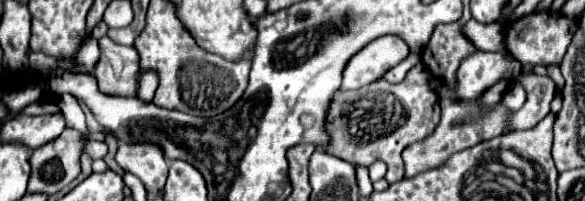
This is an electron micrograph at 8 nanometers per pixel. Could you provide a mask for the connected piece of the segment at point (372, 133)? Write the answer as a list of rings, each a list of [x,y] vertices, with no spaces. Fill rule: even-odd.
[[[416,66],[400,84],[374,82],[358,90],[338,90],[328,106],[326,132],[330,142],[324,152],[352,164],[370,166],[374,160],[384,160],[387,165],[385,179],[392,184],[404,178],[402,150],[414,140],[424,140],[438,124],[440,106],[438,94],[428,84],[430,70]]]

